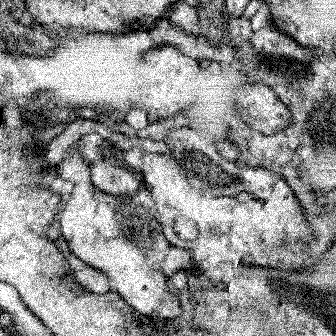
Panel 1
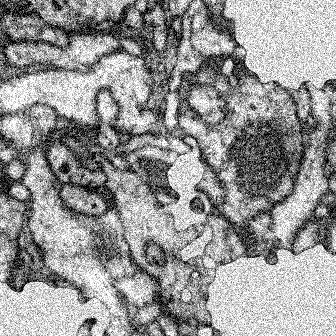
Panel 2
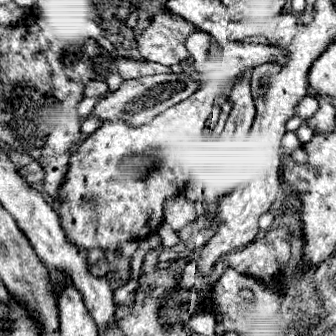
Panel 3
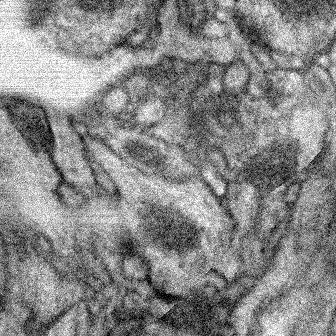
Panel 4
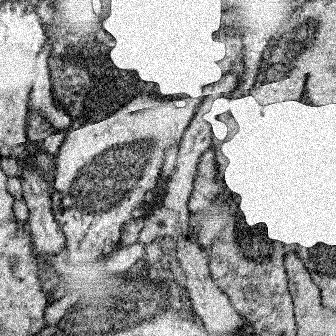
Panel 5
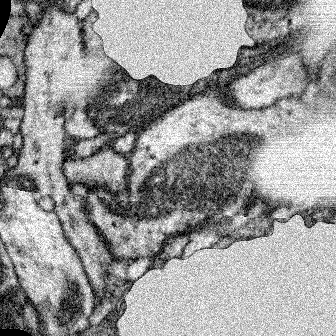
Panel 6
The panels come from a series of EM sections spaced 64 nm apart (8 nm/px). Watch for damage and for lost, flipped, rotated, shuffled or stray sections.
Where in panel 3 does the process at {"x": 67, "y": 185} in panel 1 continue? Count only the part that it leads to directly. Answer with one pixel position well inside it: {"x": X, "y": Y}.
{"x": 290, "y": 141}

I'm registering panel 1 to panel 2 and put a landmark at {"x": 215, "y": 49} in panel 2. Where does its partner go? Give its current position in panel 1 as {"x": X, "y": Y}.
{"x": 275, "y": 50}

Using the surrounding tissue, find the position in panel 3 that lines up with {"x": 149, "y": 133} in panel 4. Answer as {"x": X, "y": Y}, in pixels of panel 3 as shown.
{"x": 161, "y": 70}

